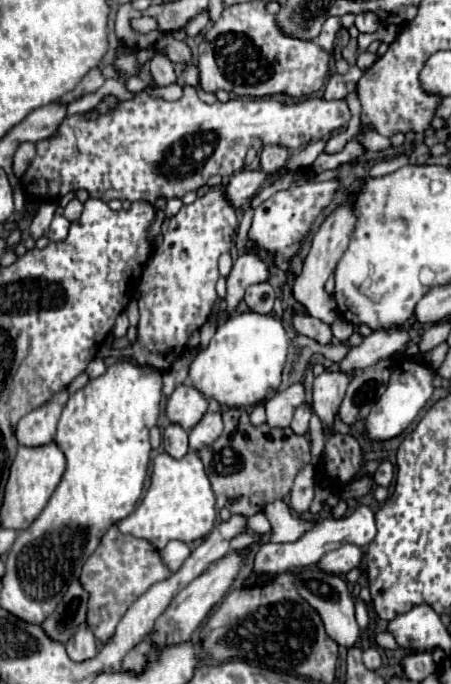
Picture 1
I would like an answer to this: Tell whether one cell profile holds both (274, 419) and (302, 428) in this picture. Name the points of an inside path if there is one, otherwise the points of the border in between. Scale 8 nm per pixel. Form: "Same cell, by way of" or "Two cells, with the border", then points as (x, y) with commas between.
Two cells, with the border (290, 427), (296, 408), (299, 405), (306, 404)

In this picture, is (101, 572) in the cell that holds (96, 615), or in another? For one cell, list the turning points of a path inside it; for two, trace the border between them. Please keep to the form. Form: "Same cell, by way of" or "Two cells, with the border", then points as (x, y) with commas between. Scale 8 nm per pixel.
Same cell, by way of (96, 592)

